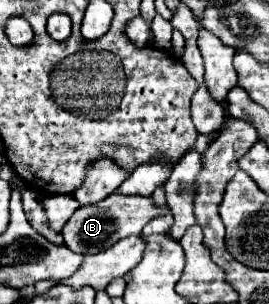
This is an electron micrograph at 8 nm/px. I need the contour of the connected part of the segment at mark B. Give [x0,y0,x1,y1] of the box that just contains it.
[63,193,157,255]

